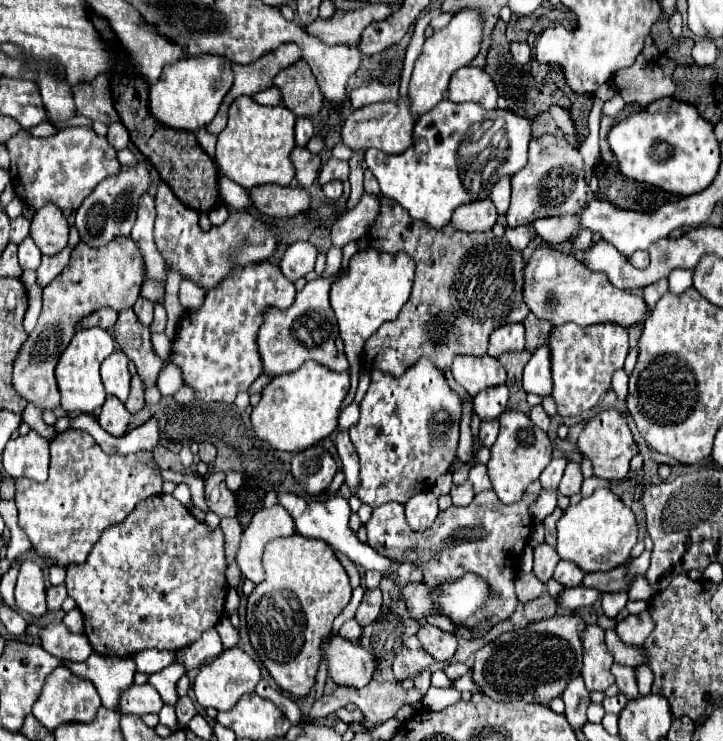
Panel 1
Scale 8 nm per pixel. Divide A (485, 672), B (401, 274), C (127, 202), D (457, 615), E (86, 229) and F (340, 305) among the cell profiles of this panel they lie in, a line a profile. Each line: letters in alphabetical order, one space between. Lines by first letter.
A
B F
C E
D

